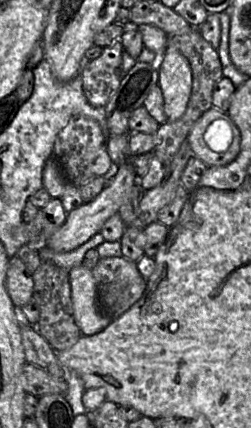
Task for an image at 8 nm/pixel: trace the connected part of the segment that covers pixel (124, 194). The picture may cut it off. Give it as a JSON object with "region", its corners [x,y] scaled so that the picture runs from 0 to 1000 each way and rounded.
{"region":[[[522,369],[514,376],[474,386],[458,414],[426,428],[375,467],[327,477],[315,486],[267,500],[259,521],[191,558],[183,577],[227,591],[287,586],[347,565],[378,547],[398,544],[414,521],[446,502],[474,498],[478,484],[522,463],[546,423],[550,414]]]}

